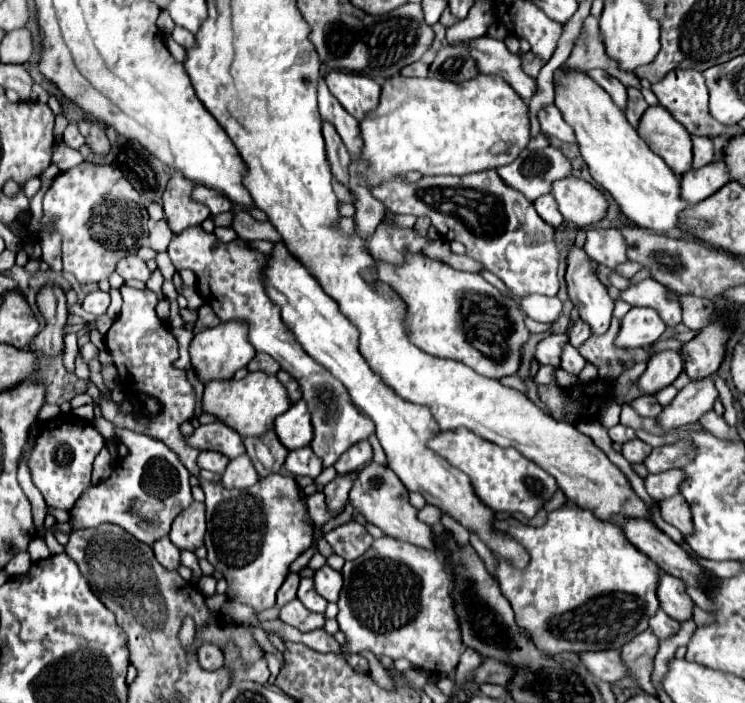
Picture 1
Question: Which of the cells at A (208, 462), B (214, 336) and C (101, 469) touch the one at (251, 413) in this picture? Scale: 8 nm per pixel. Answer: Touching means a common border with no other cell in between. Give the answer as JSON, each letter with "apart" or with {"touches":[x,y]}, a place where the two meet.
{"A":"apart","B":{"touches":[219,378]},"C":"apart"}

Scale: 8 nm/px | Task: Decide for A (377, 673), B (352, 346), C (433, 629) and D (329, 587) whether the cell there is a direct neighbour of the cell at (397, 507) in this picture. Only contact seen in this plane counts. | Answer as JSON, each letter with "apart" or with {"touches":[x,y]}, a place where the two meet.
{"A":"apart","B":{"touches":[398,478]},"C":{"touches":[410,542]},"D":"apart"}

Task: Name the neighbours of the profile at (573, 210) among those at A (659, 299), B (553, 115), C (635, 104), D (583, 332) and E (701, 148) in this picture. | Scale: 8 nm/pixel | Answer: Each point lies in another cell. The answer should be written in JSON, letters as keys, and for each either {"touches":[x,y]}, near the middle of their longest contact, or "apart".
{"A":"apart","B":"apart","C":"apart","D":"apart","E":"apart"}

